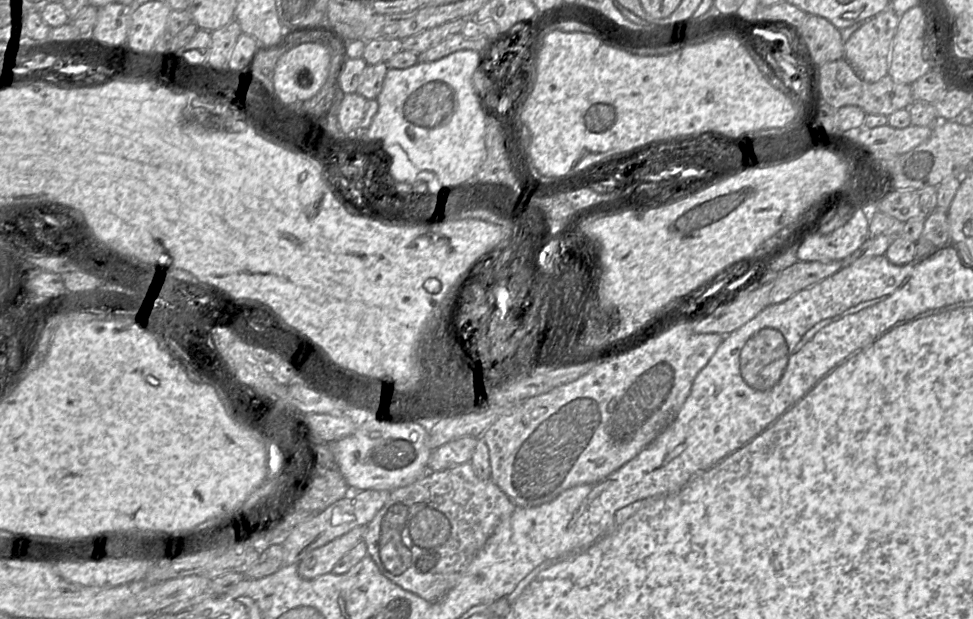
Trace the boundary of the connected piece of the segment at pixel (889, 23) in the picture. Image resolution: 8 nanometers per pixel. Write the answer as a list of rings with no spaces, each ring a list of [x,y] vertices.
[[[889,2],[889,7],[887,7],[885,10],[882,12],[876,14],[874,17],[871,18],[866,18],[865,24],[861,26],[858,30],[856,30],[850,37],[849,39],[845,42],[844,44],[844,58],[849,62],[849,64],[852,66],[854,71],[858,74],[860,78],[862,78],[866,82],[876,82],[880,80],[882,77],[886,76],[888,74],[888,69],[889,69],[889,53],[890,53],[890,47],[891,47],[891,42],[892,39],[896,33],[896,28],[898,26],[898,23],[900,21],[900,18],[896,15],[896,13],[893,11],[893,9],[890,7],[890,2]]]

